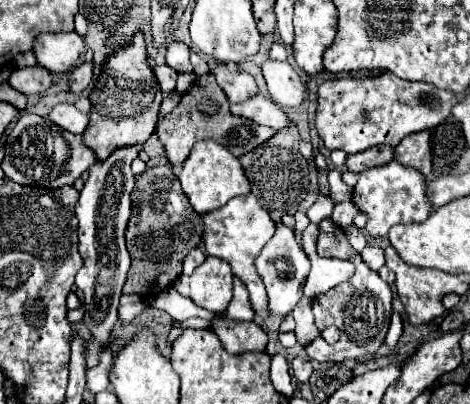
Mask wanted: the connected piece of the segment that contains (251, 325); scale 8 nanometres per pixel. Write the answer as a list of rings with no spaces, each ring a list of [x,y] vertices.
[[[217,316],[211,326],[219,336],[223,348],[231,354],[263,352],[267,346],[267,334],[255,322],[239,322],[227,316]]]

